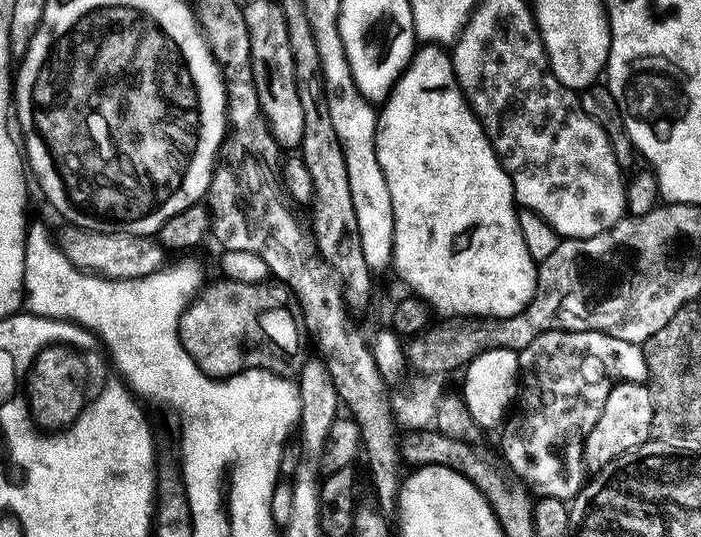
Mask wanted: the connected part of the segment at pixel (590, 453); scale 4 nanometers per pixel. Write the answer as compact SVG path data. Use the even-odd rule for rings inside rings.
M647 383L615 384L606 398L606 406L602 406L602 414L598 414L598 422L586 434L584 443L584 467L589 473L602 470L606 462L614 462L614 458L622 458L622 454L632 452L638 446L650 440L652 420L648 416L648 404L652 400L653 389Z

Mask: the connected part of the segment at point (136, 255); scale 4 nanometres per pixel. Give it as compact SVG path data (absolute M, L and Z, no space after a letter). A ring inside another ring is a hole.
M65 223L63 227L60 236L58 232L60 249L66 254L71 264L83 269L84 272L91 272L109 280L133 280L161 271L162 245L155 235L139 236L129 232L99 232L69 223Z

